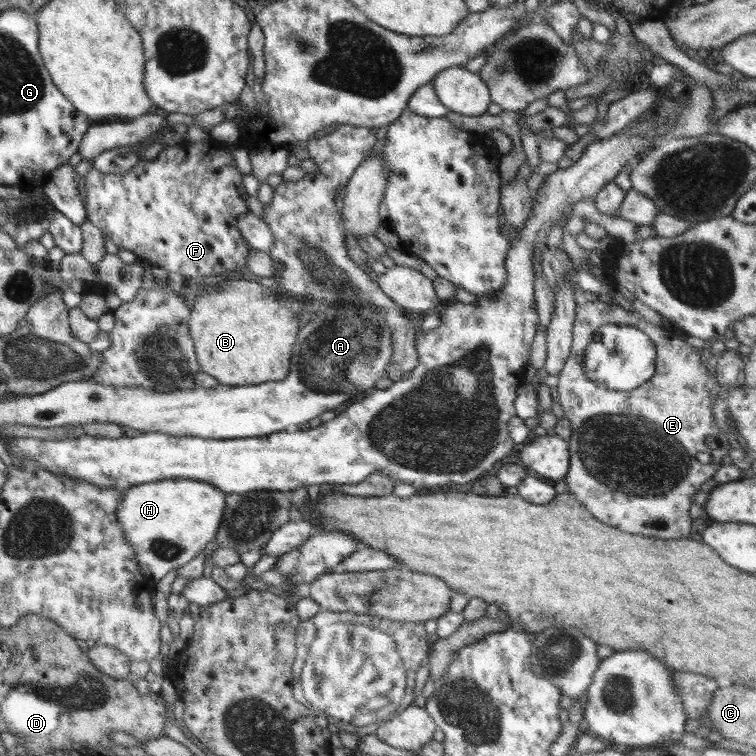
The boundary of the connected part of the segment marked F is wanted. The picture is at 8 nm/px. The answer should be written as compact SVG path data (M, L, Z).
M210 138L202 141L188 142L185 140L178 145L166 145L160 153L153 160L140 160L140 163L132 166L126 175L118 174L106 174L100 170L90 170L85 179L86 188L86 209L87 220L90 220L97 226L105 236L110 237L112 242L116 244L120 249L130 250L134 252L138 258L138 263L146 267L157 266L162 267L168 272L176 272L181 274L186 280L188 278L198 278L198 276L218 276L224 274L230 270L244 270L246 266L246 258L252 250L252 246L248 245L238 229L238 218L246 216L250 211L246 205L245 187L243 184L243 174L238 171L236 163L232 155L224 153L225 145Z

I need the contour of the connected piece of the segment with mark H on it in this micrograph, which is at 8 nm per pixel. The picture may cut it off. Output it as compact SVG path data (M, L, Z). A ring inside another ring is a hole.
M192 478L143 482L127 489L116 516L139 559L141 572L158 582L171 569L182 567L201 553L220 529L226 494L217 486Z

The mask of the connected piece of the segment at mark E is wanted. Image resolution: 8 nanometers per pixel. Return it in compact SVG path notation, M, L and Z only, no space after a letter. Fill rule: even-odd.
M582 301L576 307L573 323L573 340L568 360L558 373L558 402L562 405L565 416L570 420L571 436L568 440L570 451L569 470L563 486L566 491L575 495L584 504L586 510L600 522L620 528L624 532L642 534L650 538L674 540L674 538L689 537L693 519L690 517L690 506L694 494L700 492L700 486L710 480L720 468L722 457L729 454L732 446L728 443L726 433L716 425L712 413L712 402L716 398L728 398L731 386L721 385L716 381L716 375L710 373L706 362L702 360L701 351L688 345L684 338L677 337L664 327L654 326L647 322L637 312L625 310L618 305L608 305L598 301ZM604 324L619 324L634 326L642 330L654 343L656 349L656 372L642 386L618 392L608 390L592 380L588 380L584 372L584 357L586 347L592 341L596 329ZM715 436L720 446L710 449L705 438ZM700 452L708 452L712 462L702 464L698 461Z

